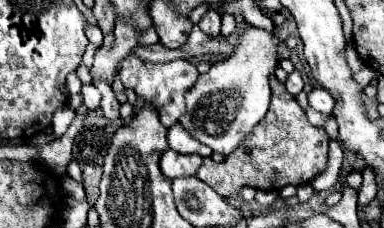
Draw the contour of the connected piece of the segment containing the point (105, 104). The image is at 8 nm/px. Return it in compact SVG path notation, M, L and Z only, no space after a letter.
M94 78L92 84L94 84L94 86L100 90L100 94L102 94L100 108L102 108L104 116L106 116L108 120L116 120L116 118L120 118L120 112L118 112L120 102L116 100L116 96L114 96L114 92L112 92L110 82L106 82L106 80L102 80L102 78Z

